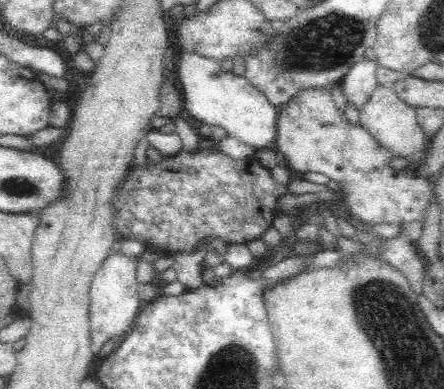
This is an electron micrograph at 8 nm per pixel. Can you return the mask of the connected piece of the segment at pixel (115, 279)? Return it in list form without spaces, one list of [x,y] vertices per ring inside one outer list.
[[[119,251],[111,252],[94,274],[89,303],[90,343],[93,355],[97,355],[106,341],[122,341],[132,331],[142,301],[138,295],[136,280],[138,257],[128,257]]]

